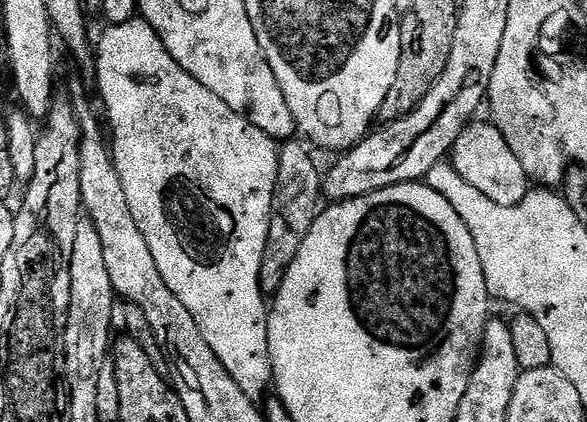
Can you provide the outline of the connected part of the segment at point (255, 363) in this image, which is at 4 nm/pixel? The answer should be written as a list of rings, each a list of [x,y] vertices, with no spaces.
[[[137,16],[126,24],[108,26],[105,34],[100,38],[100,46],[95,51],[96,55],[96,80],[95,85],[100,86],[100,98],[104,101],[104,110],[108,113],[106,126],[110,131],[110,149],[112,159],[116,165],[118,176],[122,180],[122,188],[126,192],[126,204],[130,204],[130,212],[134,215],[134,224],[138,224],[138,232],[146,236],[146,244],[150,247],[150,256],[154,256],[154,264],[158,264],[158,272],[162,272],[162,280],[166,280],[166,288],[186,304],[186,312],[194,316],[206,344],[222,360],[222,368],[234,376],[234,384],[246,392],[254,400],[260,400],[269,393],[272,381],[272,361],[270,360],[270,344],[268,343],[268,312],[266,296],[260,291],[260,269],[262,268],[262,252],[266,248],[268,229],[270,228],[270,212],[272,211],[272,193],[278,176],[278,142],[277,139],[266,136],[262,128],[254,128],[250,120],[243,114],[234,112],[230,104],[222,104],[210,88],[202,88],[190,72],[186,72],[166,52],[158,32],[150,28],[150,24]]]

